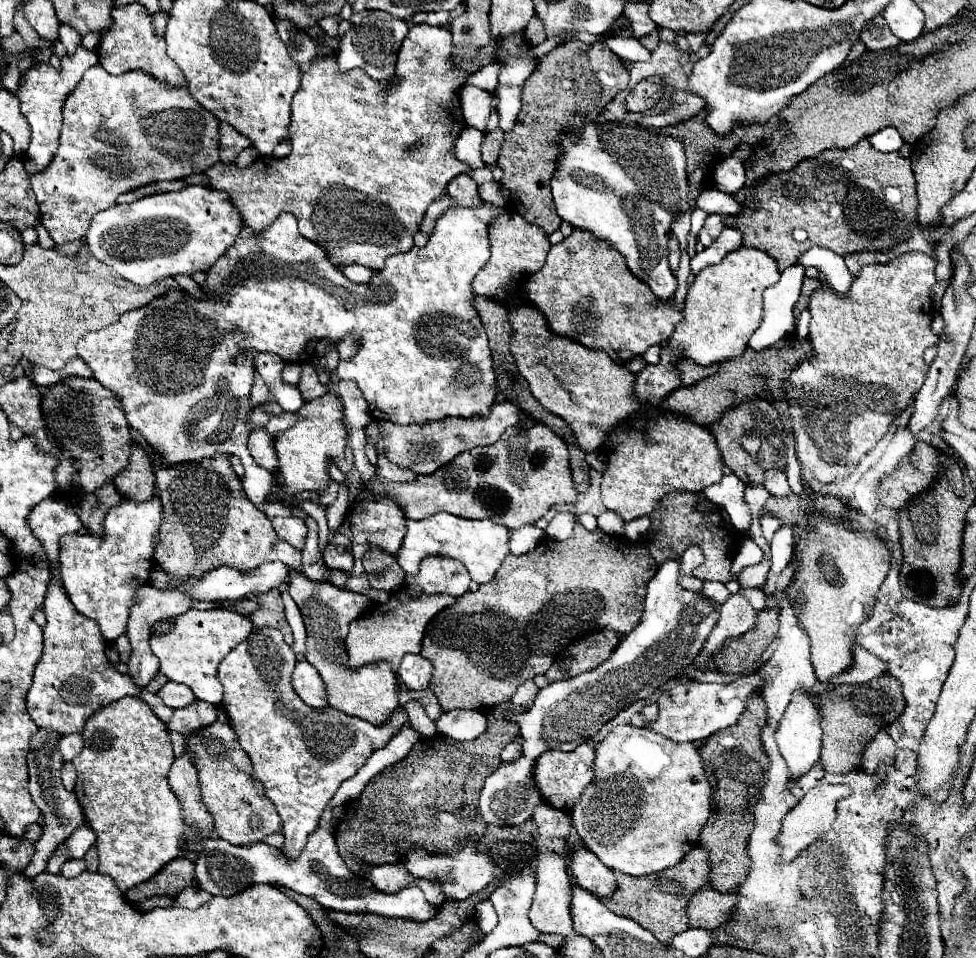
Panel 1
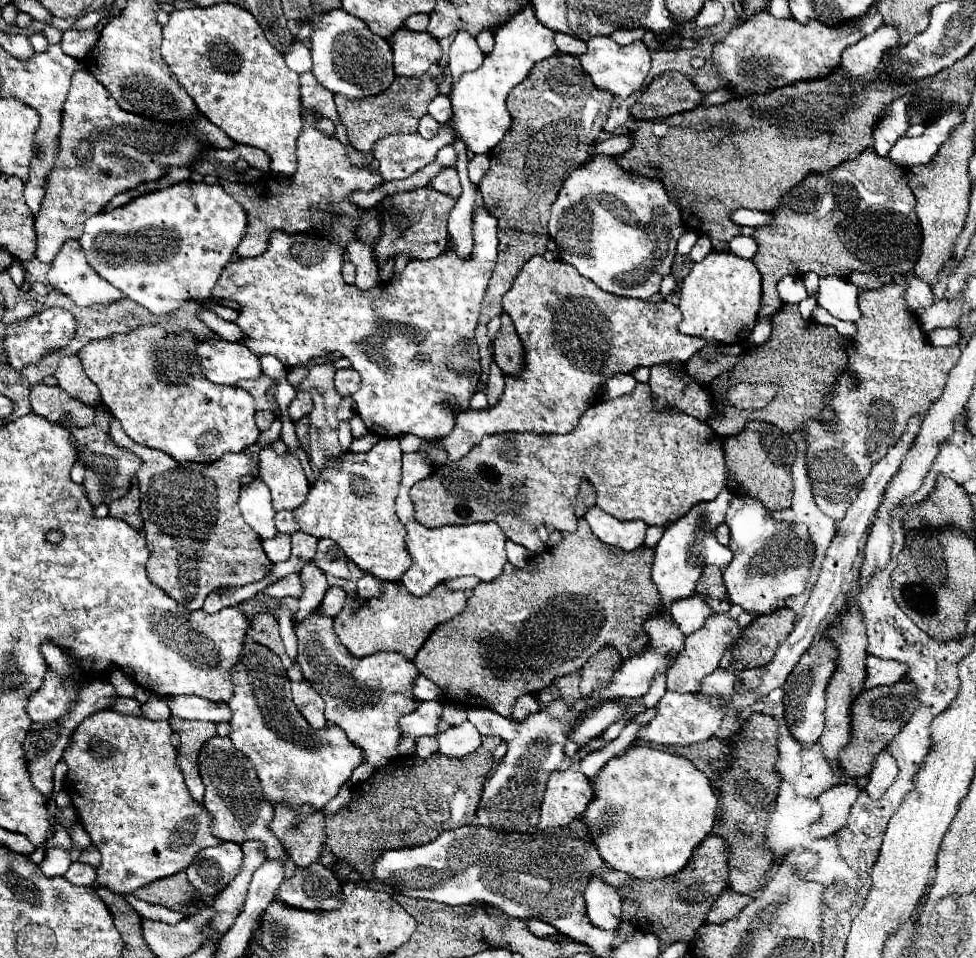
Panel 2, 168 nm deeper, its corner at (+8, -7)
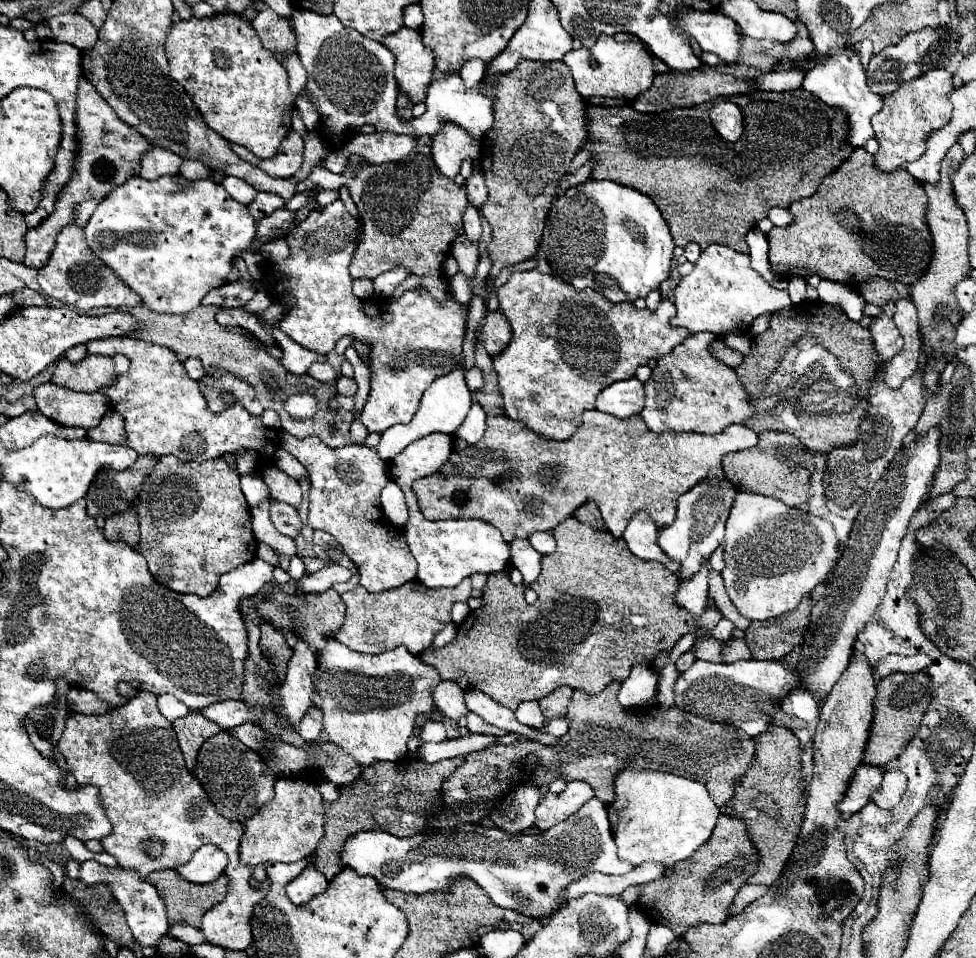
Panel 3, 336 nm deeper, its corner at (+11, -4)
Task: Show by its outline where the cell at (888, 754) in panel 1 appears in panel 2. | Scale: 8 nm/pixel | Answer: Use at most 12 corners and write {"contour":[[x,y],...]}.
{"contour":[[887,751],[875,757],[867,793],[881,799],[895,783],[897,761]]}

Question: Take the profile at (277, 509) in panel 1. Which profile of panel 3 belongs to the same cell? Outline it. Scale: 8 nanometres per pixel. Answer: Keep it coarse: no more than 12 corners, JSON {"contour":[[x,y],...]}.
{"contour":[[272,500],[270,518],[290,538],[304,526],[296,508]]}

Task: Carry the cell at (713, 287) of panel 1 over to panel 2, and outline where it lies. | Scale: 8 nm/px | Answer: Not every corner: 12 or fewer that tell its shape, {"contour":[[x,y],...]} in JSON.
{"contour":[[711,251],[683,279],[681,333],[747,341],[761,305],[753,261]]}

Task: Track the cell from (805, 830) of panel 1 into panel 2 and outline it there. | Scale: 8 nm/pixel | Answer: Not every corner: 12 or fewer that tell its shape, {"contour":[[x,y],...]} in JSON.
{"contour":[[855,779],[819,797],[823,817],[811,837],[829,837],[845,825],[861,783]]}

